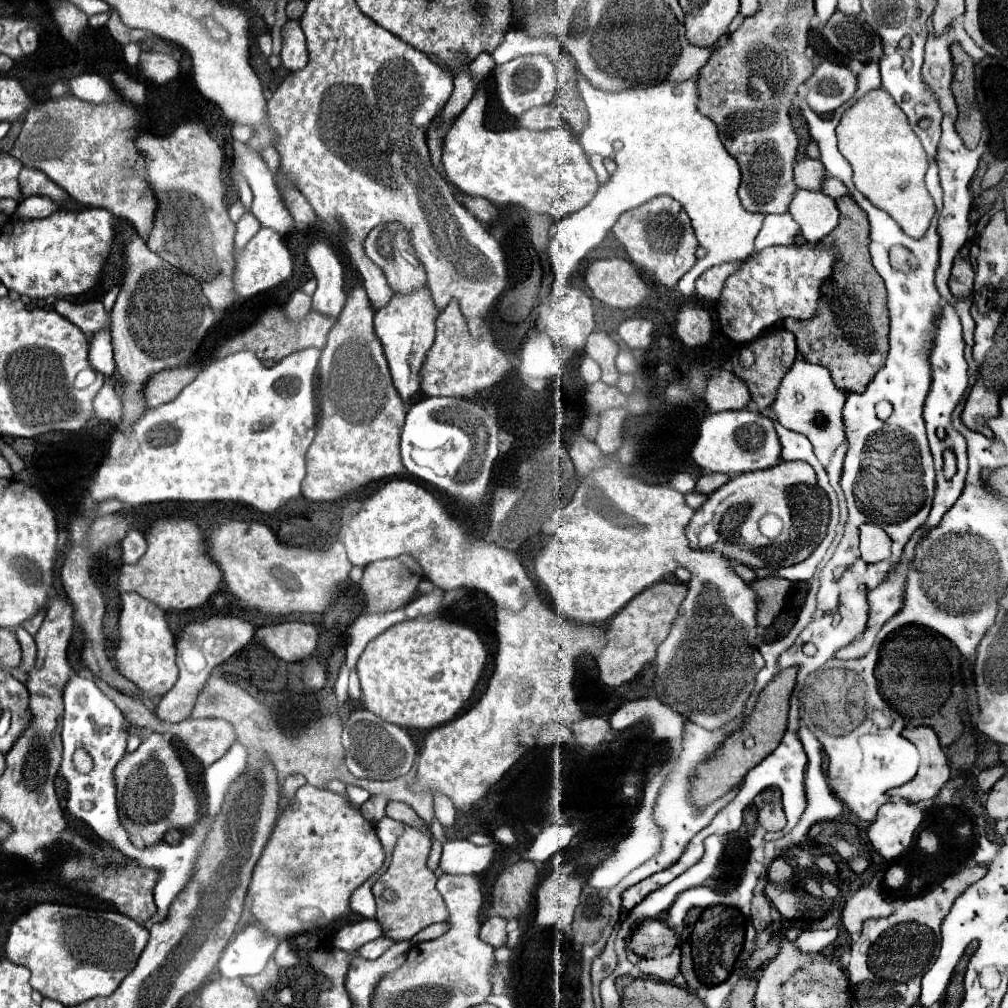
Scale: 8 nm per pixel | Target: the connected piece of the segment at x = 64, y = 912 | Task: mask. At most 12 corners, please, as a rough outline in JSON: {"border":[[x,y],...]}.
{"border":[[39,903],[5,953],[73,1007],[111,995],[149,931],[115,911]]}

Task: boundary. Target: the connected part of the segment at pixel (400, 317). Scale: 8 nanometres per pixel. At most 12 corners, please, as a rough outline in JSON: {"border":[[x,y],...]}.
{"border":[[429,289],[393,295],[375,313],[395,389],[419,393],[435,339]]}

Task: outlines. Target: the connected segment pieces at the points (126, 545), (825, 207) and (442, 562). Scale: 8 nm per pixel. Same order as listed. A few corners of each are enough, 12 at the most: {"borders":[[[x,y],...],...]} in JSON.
{"borders":[[[131,529],[121,541],[123,563],[137,563],[147,549],[145,535]],[[799,189],[789,213],[811,243],[839,223],[835,199]],[[393,479],[339,537],[353,565],[409,553],[439,589],[521,611],[517,553],[473,537],[433,493]]]}

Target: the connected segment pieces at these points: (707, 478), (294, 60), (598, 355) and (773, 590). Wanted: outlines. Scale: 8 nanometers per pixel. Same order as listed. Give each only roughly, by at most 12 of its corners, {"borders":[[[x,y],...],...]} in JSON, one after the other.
{"borders":[[[703,475],[697,493],[711,495],[729,481],[729,475]],[[299,21],[283,31],[283,67],[299,71],[309,53]],[[593,331],[585,353],[603,369],[603,381],[615,385],[619,345],[603,331]],[[757,579],[759,599],[757,621],[769,627],[781,613],[791,581]]]}

